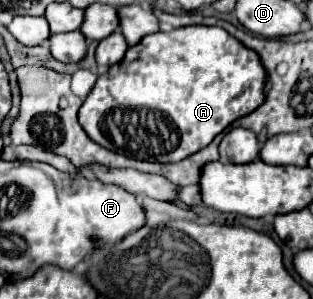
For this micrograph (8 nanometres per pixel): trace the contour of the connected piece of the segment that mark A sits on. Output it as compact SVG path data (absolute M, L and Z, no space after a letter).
M184 26L184 28L174 28L170 32L156 32L150 36L144 36L138 44L130 46L126 50L126 56L138 56L132 62L122 60L118 64L112 64L106 74L100 74L94 88L90 90L90 94L86 96L78 118L82 128L86 130L86 134L100 146L118 152L122 156L130 156L136 160L152 160L152 162L178 162L184 160L188 156L192 156L194 152L202 150L204 146L208 146L228 124L232 124L236 118L246 116L248 112L252 112L254 108L258 108L264 102L264 78L266 78L266 70L262 68L262 62L258 60L258 54L246 46L242 46L234 36L226 34L222 28L218 26Z

